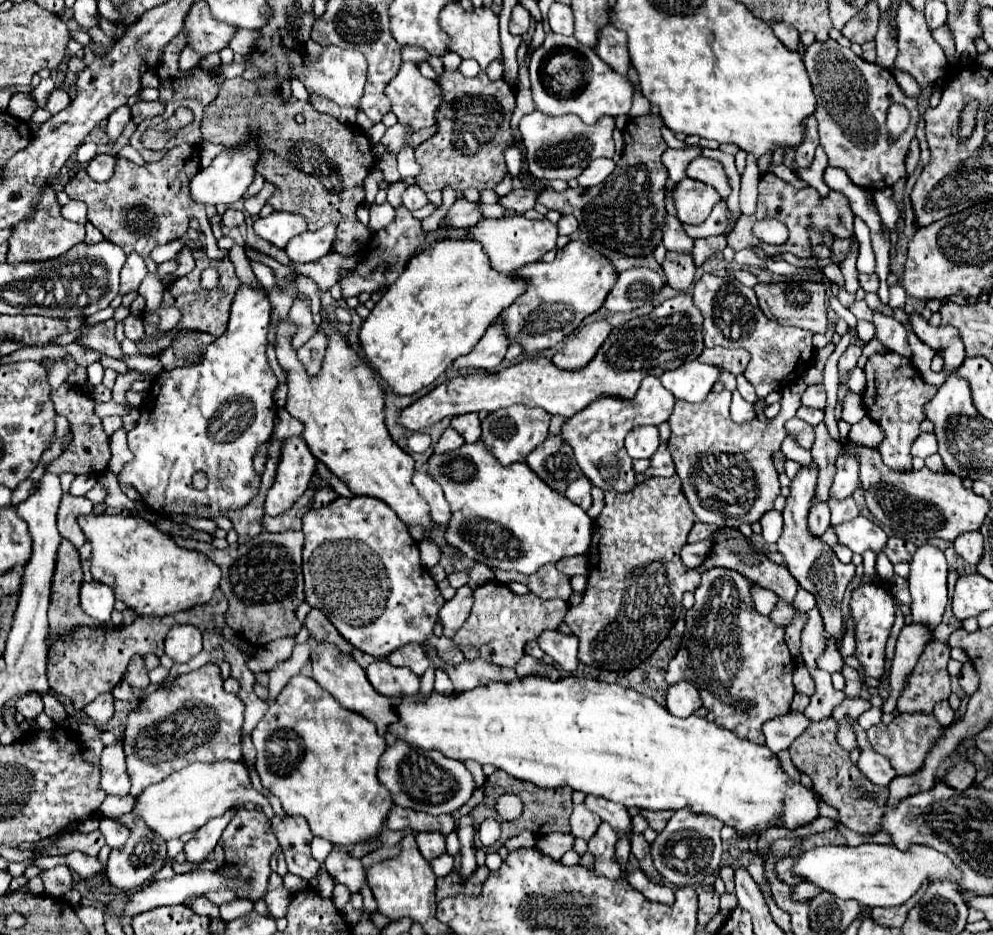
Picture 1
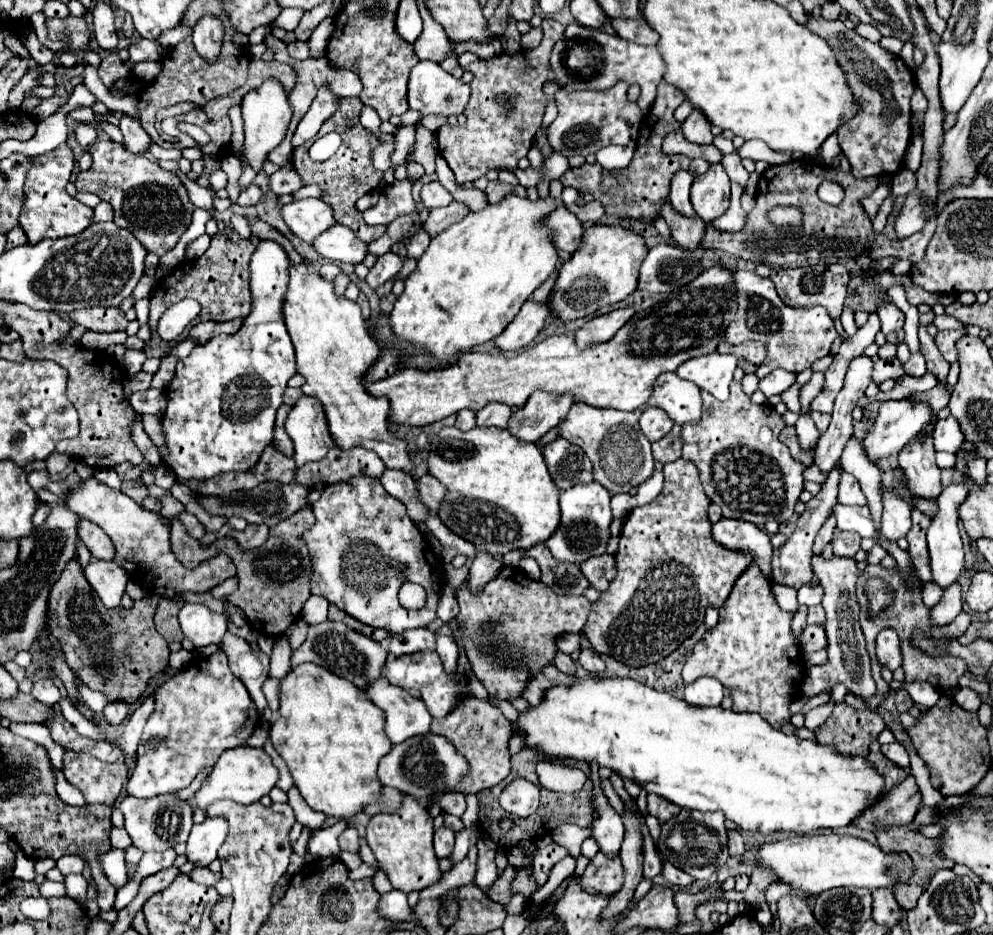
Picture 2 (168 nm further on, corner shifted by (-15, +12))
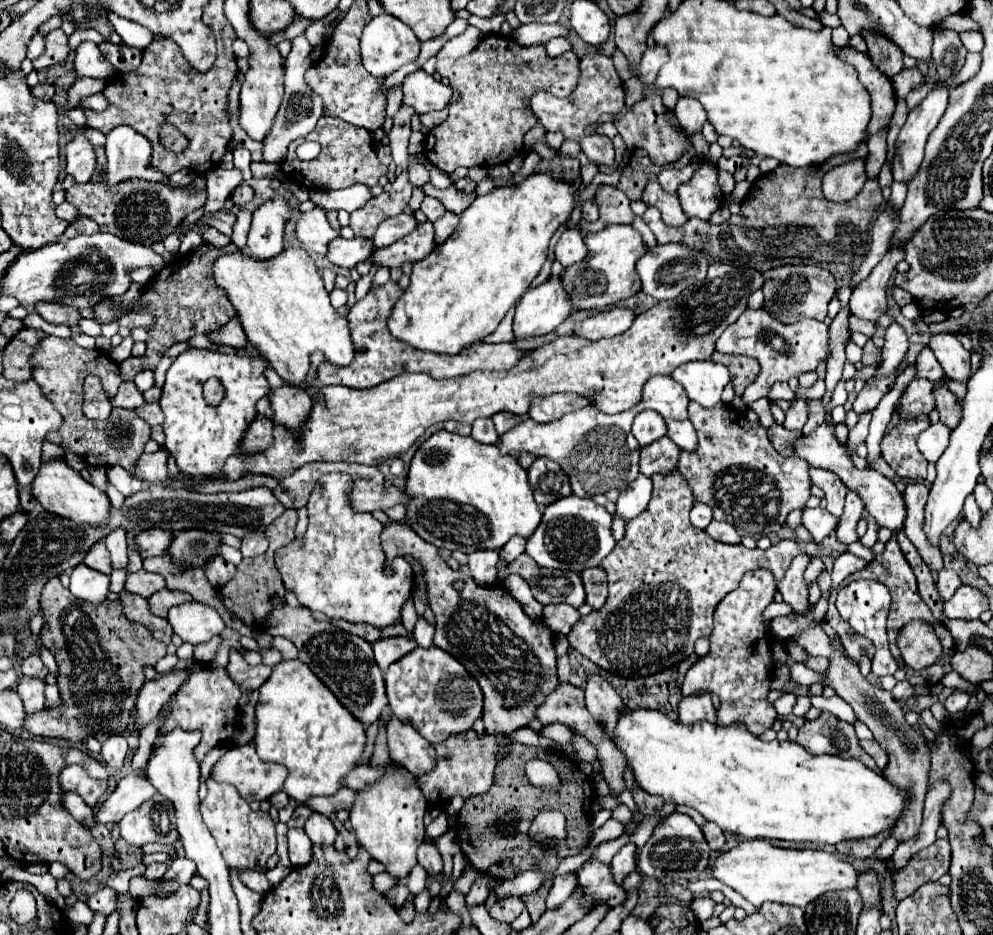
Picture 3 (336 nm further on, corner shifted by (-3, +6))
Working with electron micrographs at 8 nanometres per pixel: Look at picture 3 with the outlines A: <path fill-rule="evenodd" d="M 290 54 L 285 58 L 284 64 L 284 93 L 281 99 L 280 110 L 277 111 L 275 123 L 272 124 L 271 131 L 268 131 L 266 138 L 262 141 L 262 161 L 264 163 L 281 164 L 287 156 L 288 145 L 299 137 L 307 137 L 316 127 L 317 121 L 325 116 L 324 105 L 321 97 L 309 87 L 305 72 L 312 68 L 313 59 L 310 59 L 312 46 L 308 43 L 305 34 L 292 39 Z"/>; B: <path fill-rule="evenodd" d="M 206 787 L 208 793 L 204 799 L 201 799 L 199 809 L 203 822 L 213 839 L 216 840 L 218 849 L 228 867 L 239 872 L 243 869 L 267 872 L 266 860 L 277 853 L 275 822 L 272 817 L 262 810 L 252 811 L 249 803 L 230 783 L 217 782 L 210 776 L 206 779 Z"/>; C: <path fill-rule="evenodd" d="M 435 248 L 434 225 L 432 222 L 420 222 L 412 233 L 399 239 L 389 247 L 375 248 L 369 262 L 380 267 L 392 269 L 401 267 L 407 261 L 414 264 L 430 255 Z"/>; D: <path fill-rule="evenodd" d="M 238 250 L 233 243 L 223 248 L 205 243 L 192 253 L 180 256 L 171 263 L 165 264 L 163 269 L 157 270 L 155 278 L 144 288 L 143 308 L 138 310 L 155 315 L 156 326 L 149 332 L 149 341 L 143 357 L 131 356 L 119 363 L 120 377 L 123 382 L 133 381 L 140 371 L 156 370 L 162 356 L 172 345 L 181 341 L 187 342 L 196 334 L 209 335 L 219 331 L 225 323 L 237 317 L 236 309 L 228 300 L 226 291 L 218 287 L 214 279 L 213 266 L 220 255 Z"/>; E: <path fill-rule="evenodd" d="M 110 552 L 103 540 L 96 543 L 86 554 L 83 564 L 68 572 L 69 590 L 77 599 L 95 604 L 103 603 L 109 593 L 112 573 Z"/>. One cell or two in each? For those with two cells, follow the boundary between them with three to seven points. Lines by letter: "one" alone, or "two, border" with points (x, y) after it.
A: one
B: one
C: one
D: one
E: two, border (82, 564), (95, 569), (108, 575)

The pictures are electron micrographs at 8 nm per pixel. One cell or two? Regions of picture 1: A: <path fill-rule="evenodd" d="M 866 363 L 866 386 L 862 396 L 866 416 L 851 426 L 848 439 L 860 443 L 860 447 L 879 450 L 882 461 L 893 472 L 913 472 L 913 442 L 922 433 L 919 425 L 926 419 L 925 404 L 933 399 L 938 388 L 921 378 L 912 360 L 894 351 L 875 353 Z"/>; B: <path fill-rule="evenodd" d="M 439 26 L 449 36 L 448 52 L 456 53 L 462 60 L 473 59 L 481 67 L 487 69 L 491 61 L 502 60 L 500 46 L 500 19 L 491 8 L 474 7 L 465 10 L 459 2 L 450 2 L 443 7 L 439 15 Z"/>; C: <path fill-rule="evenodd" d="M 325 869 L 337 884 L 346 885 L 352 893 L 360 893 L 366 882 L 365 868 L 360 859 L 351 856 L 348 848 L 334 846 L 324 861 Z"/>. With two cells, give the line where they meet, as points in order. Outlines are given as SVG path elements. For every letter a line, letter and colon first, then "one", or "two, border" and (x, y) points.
A: two, border (866, 416), (870, 416), (882, 429), (883, 440), (877, 448)
B: one
C: one

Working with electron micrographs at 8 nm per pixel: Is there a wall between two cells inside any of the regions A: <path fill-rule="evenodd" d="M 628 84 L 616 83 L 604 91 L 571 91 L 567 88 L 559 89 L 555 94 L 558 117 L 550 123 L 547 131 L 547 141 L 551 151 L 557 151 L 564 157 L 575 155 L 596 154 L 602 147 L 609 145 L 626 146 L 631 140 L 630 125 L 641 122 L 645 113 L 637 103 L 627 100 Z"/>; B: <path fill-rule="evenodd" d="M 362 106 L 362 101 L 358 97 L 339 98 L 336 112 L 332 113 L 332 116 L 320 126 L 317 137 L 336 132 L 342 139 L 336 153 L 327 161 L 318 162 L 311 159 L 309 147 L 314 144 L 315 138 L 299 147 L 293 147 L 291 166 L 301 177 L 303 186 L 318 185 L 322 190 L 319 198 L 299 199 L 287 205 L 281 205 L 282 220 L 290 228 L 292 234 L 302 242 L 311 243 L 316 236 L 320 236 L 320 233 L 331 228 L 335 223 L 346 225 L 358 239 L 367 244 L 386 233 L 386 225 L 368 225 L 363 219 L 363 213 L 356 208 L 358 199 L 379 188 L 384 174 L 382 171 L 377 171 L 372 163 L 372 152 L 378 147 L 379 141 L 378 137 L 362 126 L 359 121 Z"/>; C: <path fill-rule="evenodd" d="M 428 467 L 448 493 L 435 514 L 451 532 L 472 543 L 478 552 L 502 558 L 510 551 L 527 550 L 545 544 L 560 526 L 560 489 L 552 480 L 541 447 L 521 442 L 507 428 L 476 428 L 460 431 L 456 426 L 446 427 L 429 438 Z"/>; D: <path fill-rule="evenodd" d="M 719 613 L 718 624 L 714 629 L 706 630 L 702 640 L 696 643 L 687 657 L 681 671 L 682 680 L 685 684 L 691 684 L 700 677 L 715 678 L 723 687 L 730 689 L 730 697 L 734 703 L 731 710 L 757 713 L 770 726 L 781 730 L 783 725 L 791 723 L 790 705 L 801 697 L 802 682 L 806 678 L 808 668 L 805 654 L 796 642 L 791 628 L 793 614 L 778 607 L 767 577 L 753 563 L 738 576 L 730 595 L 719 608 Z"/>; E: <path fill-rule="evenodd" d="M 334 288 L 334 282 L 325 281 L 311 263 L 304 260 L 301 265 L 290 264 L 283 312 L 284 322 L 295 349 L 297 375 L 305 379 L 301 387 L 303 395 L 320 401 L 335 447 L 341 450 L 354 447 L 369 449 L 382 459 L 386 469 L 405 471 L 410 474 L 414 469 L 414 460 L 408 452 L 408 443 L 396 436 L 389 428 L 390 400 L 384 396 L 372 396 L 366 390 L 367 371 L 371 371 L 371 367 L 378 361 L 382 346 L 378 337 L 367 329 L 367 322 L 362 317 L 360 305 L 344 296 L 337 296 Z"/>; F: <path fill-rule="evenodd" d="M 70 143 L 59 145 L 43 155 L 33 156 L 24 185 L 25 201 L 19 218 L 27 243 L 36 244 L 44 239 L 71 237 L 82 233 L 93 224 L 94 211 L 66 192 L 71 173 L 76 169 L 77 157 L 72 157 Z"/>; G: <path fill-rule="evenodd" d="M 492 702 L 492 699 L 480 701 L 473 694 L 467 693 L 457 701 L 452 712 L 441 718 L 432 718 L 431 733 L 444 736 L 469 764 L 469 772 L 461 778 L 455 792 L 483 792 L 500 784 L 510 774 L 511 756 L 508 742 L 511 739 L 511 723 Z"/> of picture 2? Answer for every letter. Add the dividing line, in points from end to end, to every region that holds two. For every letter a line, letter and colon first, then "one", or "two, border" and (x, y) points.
A: one
B: two, border (318, 198), (321, 198), (332, 209), (332, 216), (337, 222)
C: one
D: one
E: one
F: one
G: one

